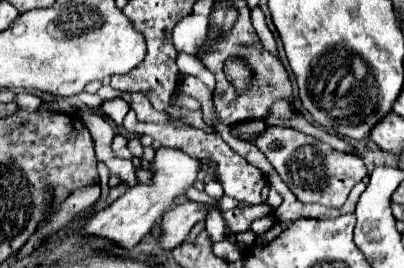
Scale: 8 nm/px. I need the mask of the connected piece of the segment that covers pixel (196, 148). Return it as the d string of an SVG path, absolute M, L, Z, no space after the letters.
M130 110L124 118L124 128L132 134L150 134L156 142L160 142L162 146L172 146L172 148L180 148L186 154L194 156L194 158L208 158L216 162L216 178L220 178L222 186L224 186L224 194L236 198L238 202L244 204L262 204L260 198L260 190L266 186L264 184L264 174L248 164L240 154L236 154L216 132L204 132L204 130L196 130L196 128L174 128L170 124L148 124L148 122L138 122L136 114Z

